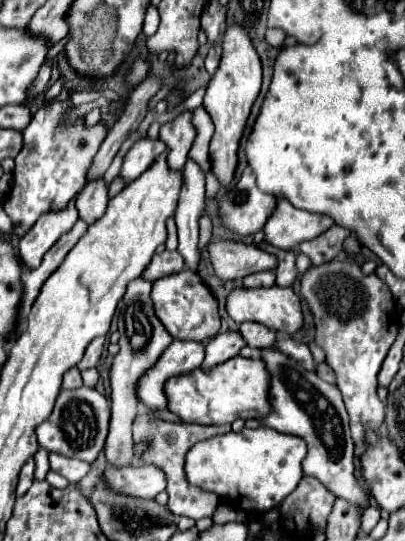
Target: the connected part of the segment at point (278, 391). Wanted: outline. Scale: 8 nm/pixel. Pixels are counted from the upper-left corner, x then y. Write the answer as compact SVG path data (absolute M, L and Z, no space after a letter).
M268 347L262 349L262 359L270 371L270 405L272 411L262 421L246 421L246 427L268 425L276 431L298 435L308 443L308 455L304 459L304 475L316 477L334 497L344 499L358 509L370 507L370 497L358 485L354 477L354 441L350 437L348 413L342 403L340 389L336 385L322 381L314 371L306 371L300 363L284 357L284 353Z

